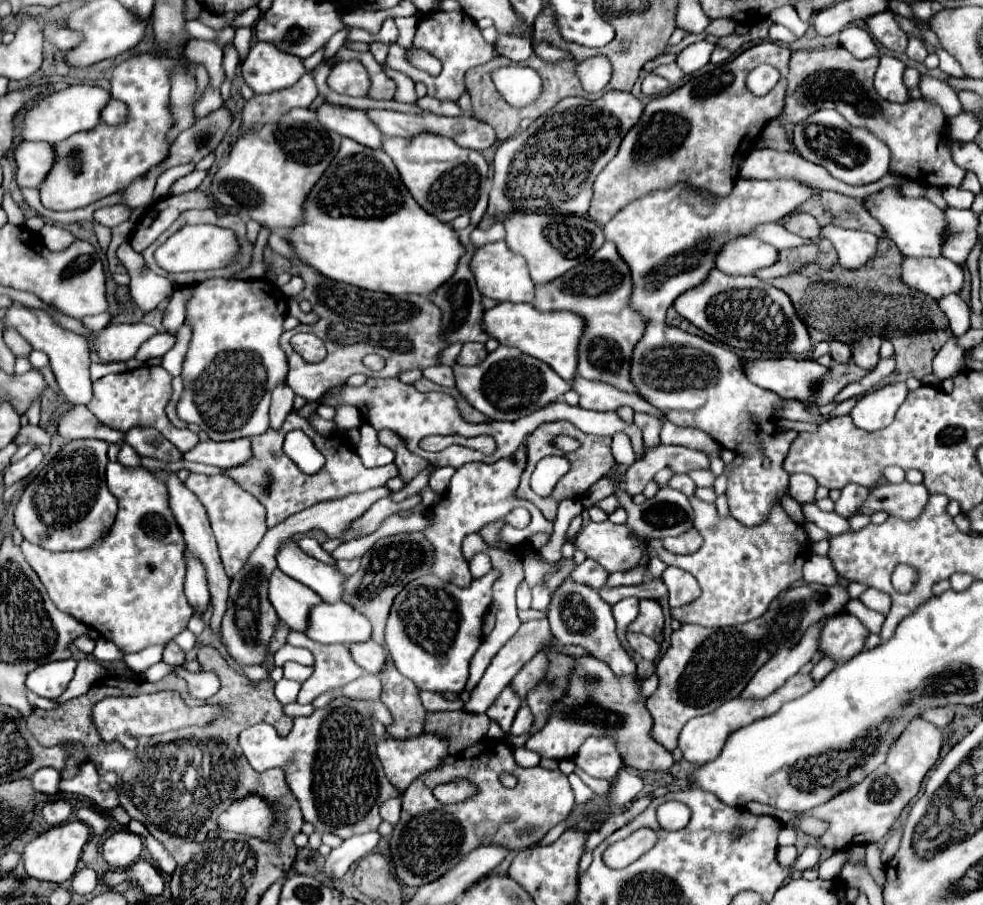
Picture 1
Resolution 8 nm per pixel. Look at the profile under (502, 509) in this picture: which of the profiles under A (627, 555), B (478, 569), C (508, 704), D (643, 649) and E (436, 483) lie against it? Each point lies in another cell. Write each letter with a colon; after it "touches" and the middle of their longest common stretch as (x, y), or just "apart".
A: apart
B: touches (470, 571)
C: apart
D: apart
E: touches (450, 481)

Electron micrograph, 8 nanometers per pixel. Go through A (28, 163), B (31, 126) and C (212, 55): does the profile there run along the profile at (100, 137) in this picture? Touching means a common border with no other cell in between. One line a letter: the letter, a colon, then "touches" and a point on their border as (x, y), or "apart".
A: touches (53, 166)
B: touches (78, 132)
C: touches (190, 59)

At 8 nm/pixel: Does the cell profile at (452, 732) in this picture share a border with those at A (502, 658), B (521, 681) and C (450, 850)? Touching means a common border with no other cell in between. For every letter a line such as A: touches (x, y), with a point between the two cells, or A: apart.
A: touches (473, 712)
B: apart
C: touches (471, 744)

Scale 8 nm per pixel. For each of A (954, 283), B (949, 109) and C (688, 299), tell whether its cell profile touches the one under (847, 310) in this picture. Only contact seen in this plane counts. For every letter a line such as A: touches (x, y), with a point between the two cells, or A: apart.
A: touches (914, 287)
B: apart
C: touches (795, 310)

